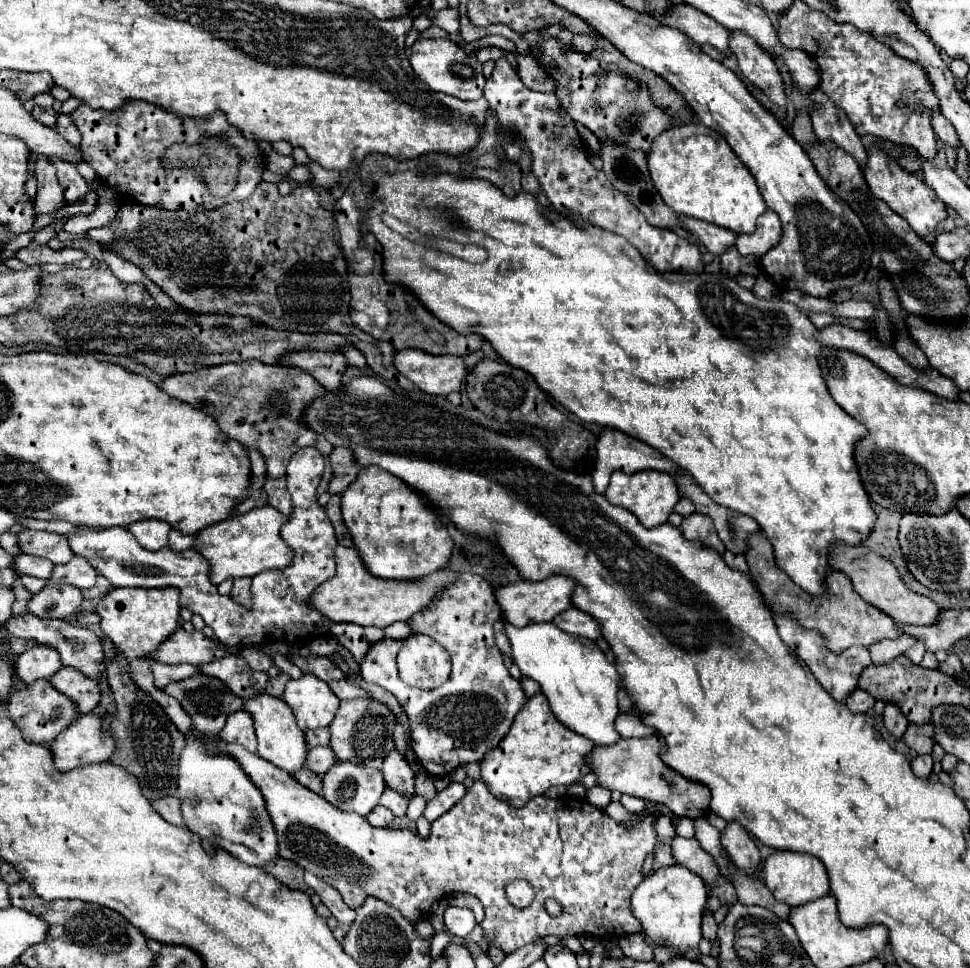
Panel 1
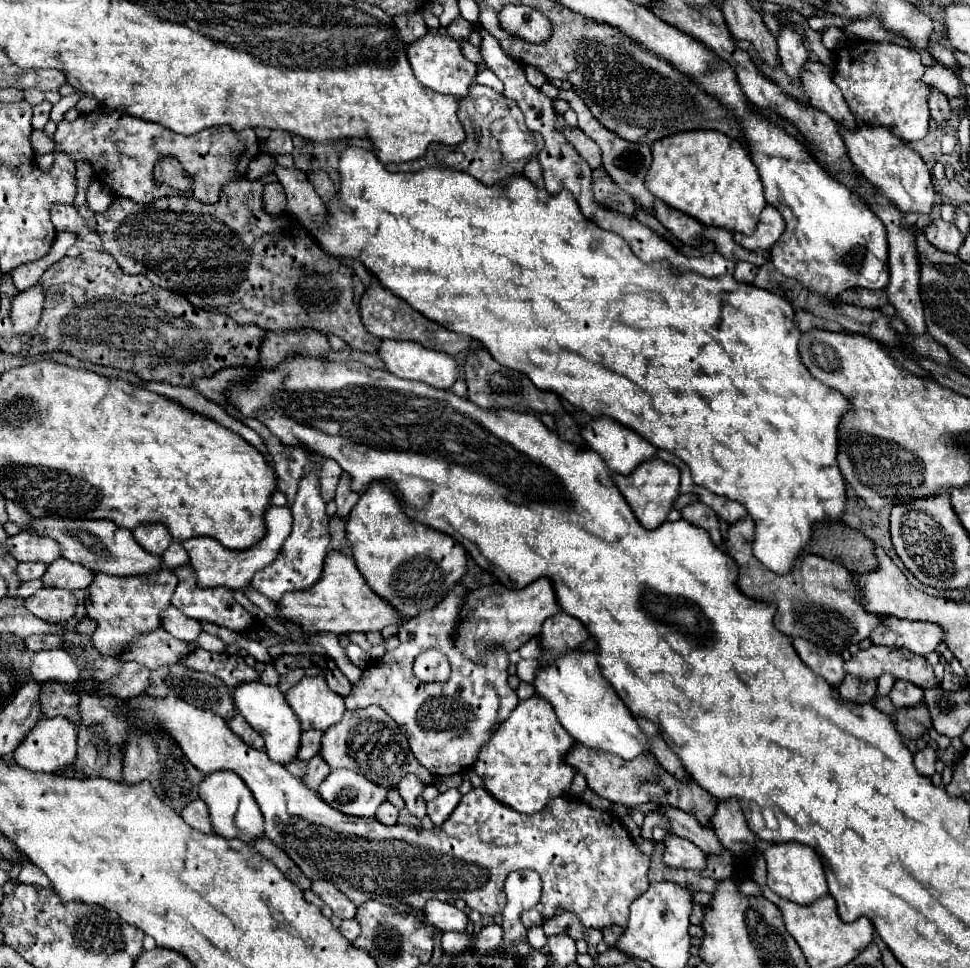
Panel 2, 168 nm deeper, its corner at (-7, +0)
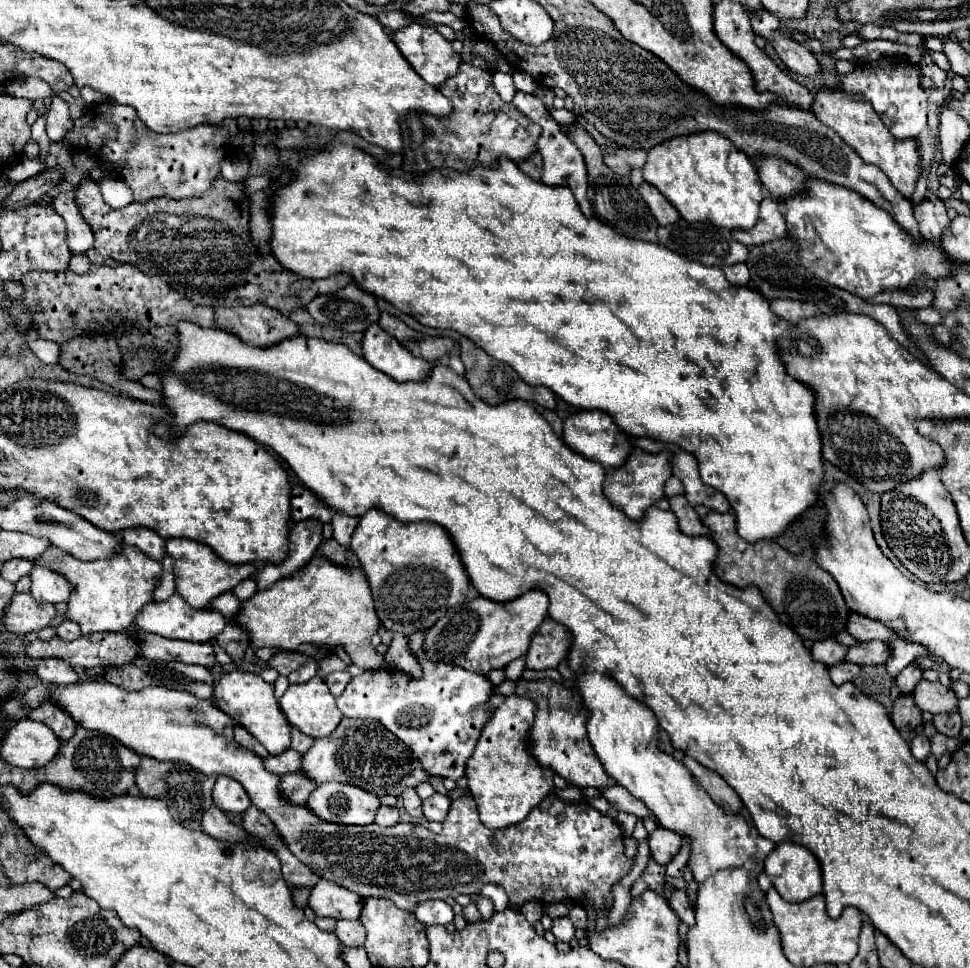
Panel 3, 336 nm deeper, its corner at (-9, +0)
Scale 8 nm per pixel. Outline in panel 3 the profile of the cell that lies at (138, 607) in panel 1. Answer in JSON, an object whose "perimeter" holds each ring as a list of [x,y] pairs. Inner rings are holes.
{"perimeter":[[[50,545],[46,555],[36,559],[36,563],[46,565],[62,573],[72,583],[72,595],[68,599],[68,619],[82,627],[84,635],[104,633],[104,631],[124,631],[134,625],[136,615],[144,605],[154,601],[154,591],[160,585],[162,563],[142,555],[138,549],[124,545],[112,559],[102,561],[80,561],[66,551]]]}

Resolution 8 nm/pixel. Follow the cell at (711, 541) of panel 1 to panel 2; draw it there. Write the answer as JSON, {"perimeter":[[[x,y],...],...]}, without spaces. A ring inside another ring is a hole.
{"perimeter":[[[692,503],[692,505],[686,505],[682,509],[682,517],[686,521],[690,521],[692,525],[696,527],[702,527],[710,533],[714,545],[722,545],[722,535],[720,535],[720,527],[718,527],[718,519],[716,519],[716,513],[706,507],[704,503]]]}

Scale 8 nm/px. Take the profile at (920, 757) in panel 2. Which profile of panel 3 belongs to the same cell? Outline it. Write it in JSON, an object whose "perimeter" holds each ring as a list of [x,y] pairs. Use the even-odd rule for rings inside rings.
{"perimeter":[[[916,735],[914,739],[912,739],[912,745],[910,745],[910,749],[912,749],[912,753],[914,753],[914,757],[918,759],[918,761],[926,761],[926,757],[930,755],[930,739],[926,737],[926,735]]]}

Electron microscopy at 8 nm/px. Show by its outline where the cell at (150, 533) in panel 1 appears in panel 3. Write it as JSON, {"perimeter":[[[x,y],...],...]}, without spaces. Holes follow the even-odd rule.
{"perimeter":[[[134,527],[122,531],[122,541],[126,545],[138,547],[142,553],[146,553],[150,559],[162,561],[166,555],[166,541],[156,533],[146,527]]]}

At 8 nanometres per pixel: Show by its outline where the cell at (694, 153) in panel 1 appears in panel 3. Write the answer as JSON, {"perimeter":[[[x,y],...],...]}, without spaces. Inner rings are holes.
{"perimeter":[[[714,131],[670,139],[648,151],[644,179],[654,185],[682,215],[682,219],[710,221],[718,227],[750,229],[758,221],[762,183],[750,157],[738,151],[730,139]]]}

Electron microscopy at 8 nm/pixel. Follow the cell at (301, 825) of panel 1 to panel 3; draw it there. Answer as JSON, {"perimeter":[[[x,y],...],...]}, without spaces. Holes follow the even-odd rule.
{"perimeter":[[[76,683],[76,685],[58,685],[50,699],[62,705],[76,723],[86,729],[102,731],[116,737],[120,743],[136,751],[138,755],[150,755],[162,761],[184,761],[204,775],[228,775],[242,783],[252,803],[274,823],[282,835],[288,849],[314,873],[338,883],[344,889],[354,891],[362,899],[390,899],[396,907],[404,911],[414,911],[422,901],[428,899],[448,899],[456,895],[478,895],[486,883],[504,887],[508,893],[508,907],[518,911],[524,903],[536,901],[548,905],[550,901],[580,903],[594,909],[596,917],[610,913],[614,905],[612,887],[618,883],[636,863],[636,857],[626,857],[624,853],[624,835],[618,823],[606,815],[600,815],[590,805],[576,805],[558,799],[552,795],[544,799],[524,821],[504,827],[488,829],[478,819],[476,801],[470,795],[458,797],[452,801],[452,807],[442,821],[442,833],[432,833],[414,823],[398,823],[394,827],[370,825],[340,825],[318,819],[306,803],[290,803],[282,795],[280,777],[266,771],[262,757],[240,747],[232,737],[232,719],[220,711],[214,703],[198,699],[186,691],[170,691],[166,687],[146,687],[142,691],[124,691],[110,683]]]}

